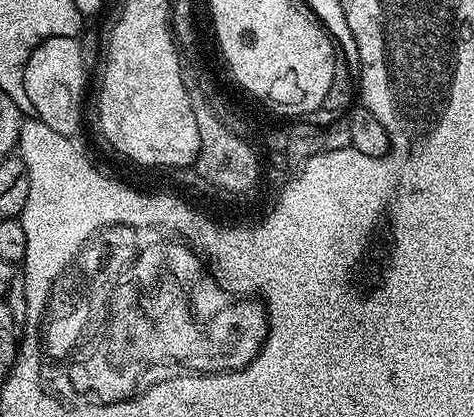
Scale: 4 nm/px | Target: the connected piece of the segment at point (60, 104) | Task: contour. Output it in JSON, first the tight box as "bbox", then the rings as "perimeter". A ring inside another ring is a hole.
{"bbox":[25,37,86,137],"perimeter":[[[50,37],[40,43],[25,65],[25,87],[31,97],[34,114],[62,137],[73,137],[82,120],[86,88],[84,54],[75,38]]]}

